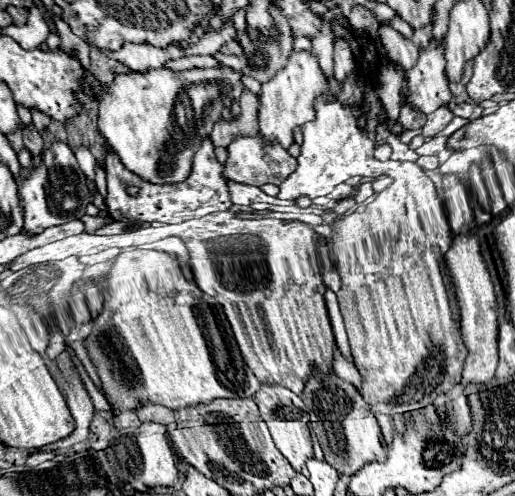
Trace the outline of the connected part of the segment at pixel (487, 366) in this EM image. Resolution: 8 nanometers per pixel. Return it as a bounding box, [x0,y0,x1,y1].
[446,233,498,385]

